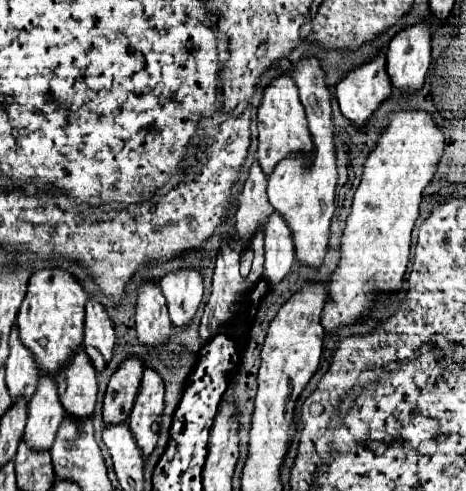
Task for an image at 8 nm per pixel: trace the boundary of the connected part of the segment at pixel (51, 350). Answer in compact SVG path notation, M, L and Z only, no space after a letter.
M43 269L31 275L27 295L17 315L17 329L21 343L31 351L39 371L47 371L51 377L57 377L57 369L61 369L61 365L81 349L85 303L87 293L71 273L61 269Z

